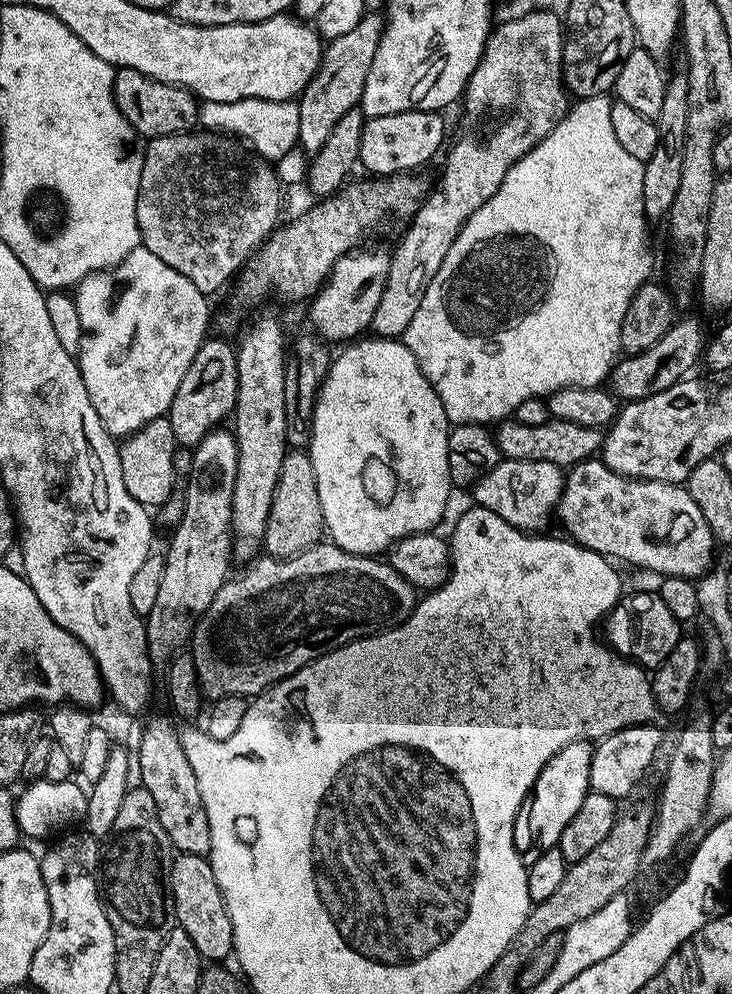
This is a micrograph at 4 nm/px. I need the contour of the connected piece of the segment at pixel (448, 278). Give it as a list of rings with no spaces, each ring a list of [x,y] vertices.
[[[611,95],[595,96],[585,100],[577,99],[569,107],[564,119],[560,120],[521,160],[514,162],[502,184],[491,198],[486,201],[469,220],[460,227],[460,233],[442,258],[438,274],[426,286],[422,302],[410,321],[410,326],[402,337],[405,346],[414,354],[422,374],[434,386],[442,406],[446,410],[449,425],[482,424],[485,426],[503,422],[515,413],[522,402],[539,396],[547,398],[553,392],[582,386],[583,388],[601,387],[609,379],[612,367],[621,355],[620,331],[622,318],[630,306],[636,291],[649,279],[652,272],[652,252],[648,249],[648,228],[650,222],[642,206],[642,174],[644,161],[633,158],[614,134],[610,123],[610,110],[614,103]]]

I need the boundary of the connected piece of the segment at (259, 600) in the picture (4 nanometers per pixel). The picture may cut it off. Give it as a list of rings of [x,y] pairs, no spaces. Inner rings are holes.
[[[331,542],[315,544],[313,548],[299,552],[297,556],[287,556],[285,560],[278,560],[274,556],[264,554],[253,559],[248,567],[252,568],[246,569],[241,576],[233,575],[225,580],[224,585],[218,590],[214,602],[210,602],[210,606],[196,621],[196,629],[192,632],[190,651],[194,658],[194,670],[198,674],[200,691],[209,701],[227,696],[255,698],[261,692],[273,687],[279,680],[285,680],[298,670],[302,670],[312,660],[317,660],[326,656],[328,652],[347,646],[351,640],[362,640],[364,636],[375,636],[376,633],[383,632],[385,629],[396,628],[399,624],[403,624],[405,618],[411,616],[412,611],[418,607],[417,589],[413,588],[410,582],[406,582],[406,578],[397,574],[383,559],[359,556],[353,552],[342,550],[337,544]]]

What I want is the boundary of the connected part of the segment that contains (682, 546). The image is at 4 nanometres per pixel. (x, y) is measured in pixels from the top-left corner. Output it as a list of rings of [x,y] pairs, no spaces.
[[[593,458],[591,460],[583,460],[580,464],[571,465],[567,469],[564,478],[564,489],[560,495],[560,500],[556,504],[555,515],[560,516],[560,524],[569,532],[571,539],[579,544],[581,548],[589,548],[599,554],[599,556],[607,556],[613,561],[621,562],[625,560],[628,564],[633,564],[636,568],[645,568],[648,572],[660,572],[661,577],[665,576],[686,576],[689,578],[700,578],[713,567],[712,563],[712,544],[714,545],[714,537],[710,526],[706,522],[706,518],[702,518],[702,510],[698,510],[698,502],[694,502],[694,498],[690,498],[687,487],[679,484],[667,484],[666,482],[658,482],[657,480],[635,480],[629,476],[618,474],[614,470],[610,470],[604,465],[603,459]]]

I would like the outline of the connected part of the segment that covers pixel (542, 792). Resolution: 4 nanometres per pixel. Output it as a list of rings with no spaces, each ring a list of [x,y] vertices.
[[[584,738],[565,744],[562,750],[554,754],[554,758],[546,762],[546,766],[540,768],[539,774],[534,778],[526,813],[528,812],[528,832],[536,839],[537,849],[559,845],[562,830],[566,830],[570,818],[578,814],[582,802],[587,798],[590,791],[592,749],[593,745]]]

